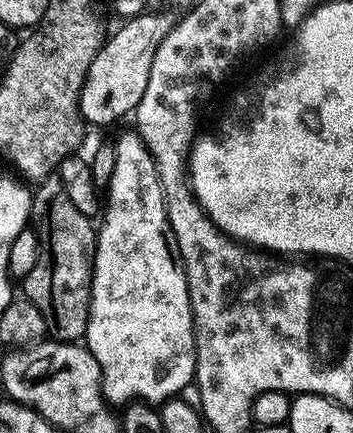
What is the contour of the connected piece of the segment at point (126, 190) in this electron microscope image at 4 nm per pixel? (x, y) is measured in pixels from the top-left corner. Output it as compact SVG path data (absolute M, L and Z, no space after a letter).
M136 132L120 135L118 142L116 141L114 146L114 167L112 168L110 185L105 187L104 190L104 213L101 215L100 225L97 227L97 250L90 284L90 315L88 316L87 330L84 335L84 345L87 350L92 352L92 356L96 356L96 360L102 369L102 397L106 399L111 407L122 408L136 401L147 404L161 404L181 395L183 393L182 389L194 382L194 365L196 364L196 356L194 355L194 317L192 316L190 297L188 296L186 271L182 269L179 259L172 253L172 246L168 241L166 201L156 172L156 164L152 160L148 148L142 143L142 138Z

